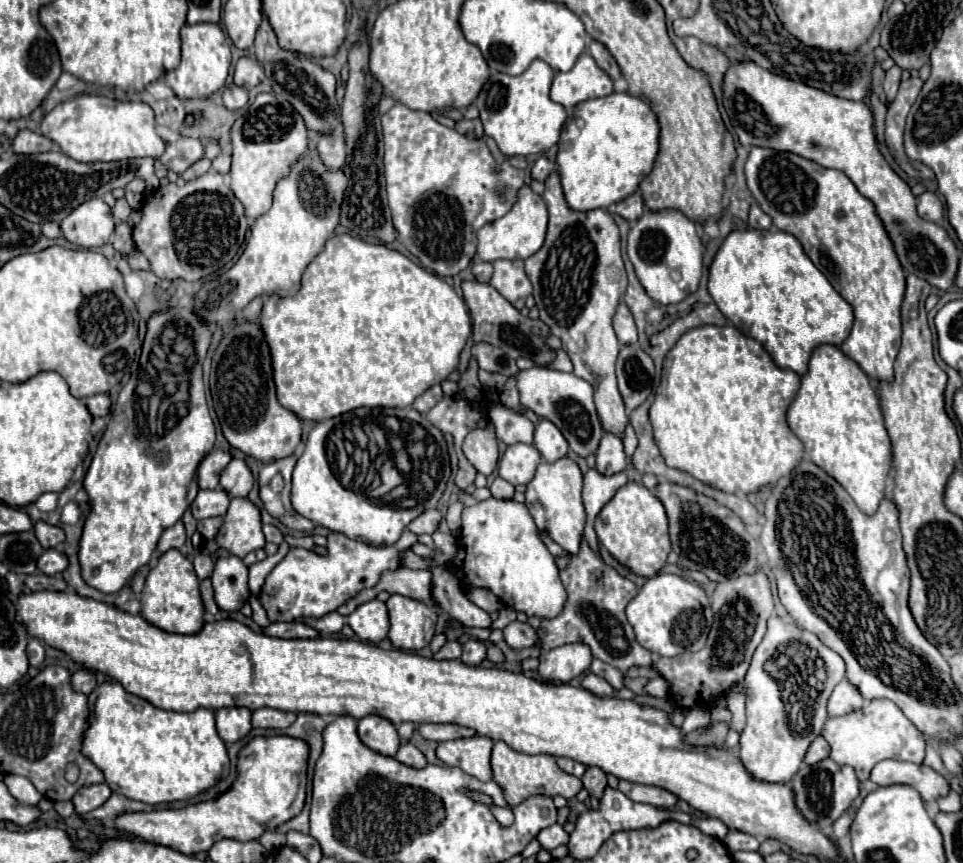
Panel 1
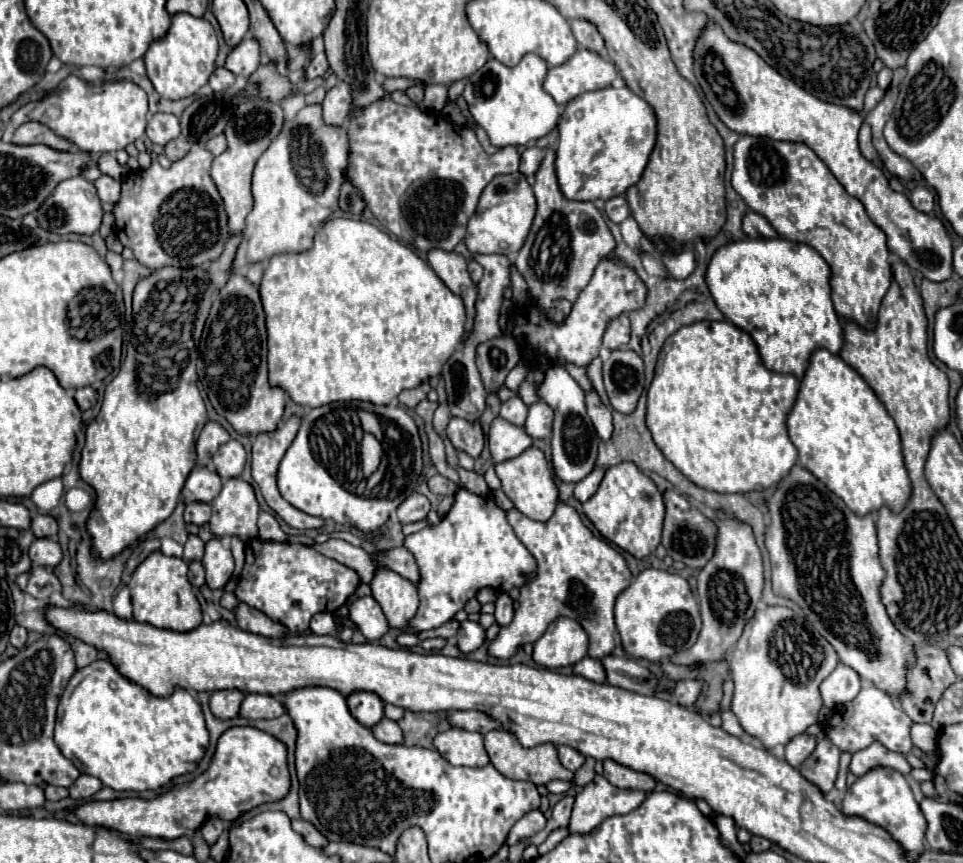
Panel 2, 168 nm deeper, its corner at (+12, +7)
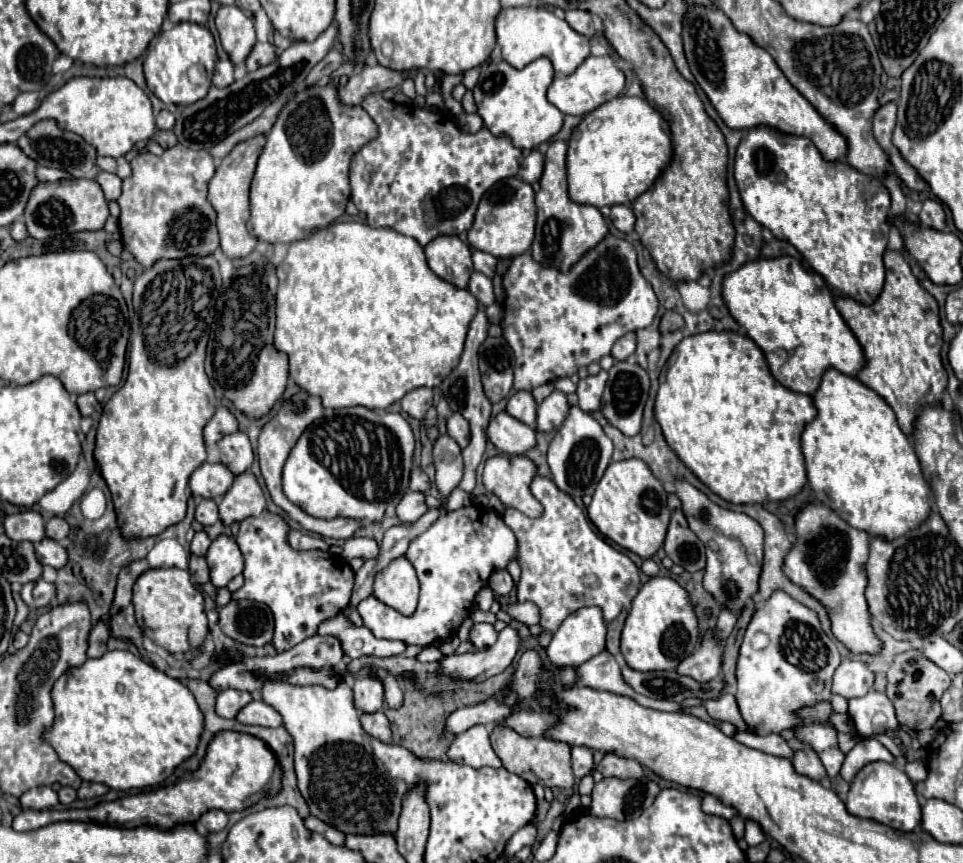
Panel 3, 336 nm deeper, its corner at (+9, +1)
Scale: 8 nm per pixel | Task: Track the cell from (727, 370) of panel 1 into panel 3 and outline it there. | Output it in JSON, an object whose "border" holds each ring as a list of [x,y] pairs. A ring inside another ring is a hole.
{"border":[[[703,332],[703,334],[695,334],[695,336],[687,336],[677,344],[675,350],[667,361],[660,377],[657,398],[655,398],[655,418],[665,434],[667,444],[671,446],[671,450],[681,458],[681,462],[717,496],[721,496],[727,502],[733,504],[763,504],[767,500],[777,502],[777,500],[785,500],[789,496],[795,496],[803,484],[807,482],[807,474],[805,474],[805,460],[801,454],[801,446],[799,446],[799,438],[801,432],[805,428],[807,422],[811,422],[817,414],[815,406],[813,406],[813,398],[807,394],[797,394],[789,388],[785,388],[783,384],[779,384],[767,366],[767,360],[761,352],[761,348],[749,338],[749,336],[741,336],[737,332]]]}

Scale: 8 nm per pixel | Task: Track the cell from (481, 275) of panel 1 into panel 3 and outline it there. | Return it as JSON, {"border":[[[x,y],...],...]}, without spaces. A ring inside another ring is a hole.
{"border":[[[473,272],[471,274],[471,280],[469,280],[469,292],[479,300],[479,304],[483,306],[489,306],[495,302],[495,296],[493,296],[493,282],[481,274],[481,272]]]}

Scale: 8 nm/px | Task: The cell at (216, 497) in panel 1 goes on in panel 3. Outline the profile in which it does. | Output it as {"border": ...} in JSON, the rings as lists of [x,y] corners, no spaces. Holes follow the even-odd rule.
{"border":[[[203,462],[191,474],[189,488],[191,488],[195,498],[217,500],[217,498],[225,496],[225,492],[233,484],[233,480],[235,480],[235,476],[231,474],[231,470],[225,464],[221,464],[221,462],[217,462],[217,464]]]}

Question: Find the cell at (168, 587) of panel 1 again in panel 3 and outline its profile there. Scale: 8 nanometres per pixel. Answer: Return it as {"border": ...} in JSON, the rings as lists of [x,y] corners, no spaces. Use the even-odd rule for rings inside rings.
{"border":[[[181,568],[145,570],[133,586],[133,606],[139,628],[157,646],[169,652],[191,652],[205,642],[209,632],[201,592],[191,584],[189,572]]]}

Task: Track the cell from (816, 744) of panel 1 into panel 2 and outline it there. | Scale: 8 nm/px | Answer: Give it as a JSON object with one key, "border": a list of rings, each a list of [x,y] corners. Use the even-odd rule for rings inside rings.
{"border":[[[800,734],[786,744],[786,762],[794,768],[798,768],[816,748],[816,738],[810,734]]]}

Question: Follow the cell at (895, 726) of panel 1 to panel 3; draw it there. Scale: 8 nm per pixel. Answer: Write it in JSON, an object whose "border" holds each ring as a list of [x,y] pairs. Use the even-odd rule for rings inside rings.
{"border":[[[875,690],[861,698],[849,700],[849,720],[861,738],[873,738],[889,730],[897,732],[901,728],[891,700]]]}

